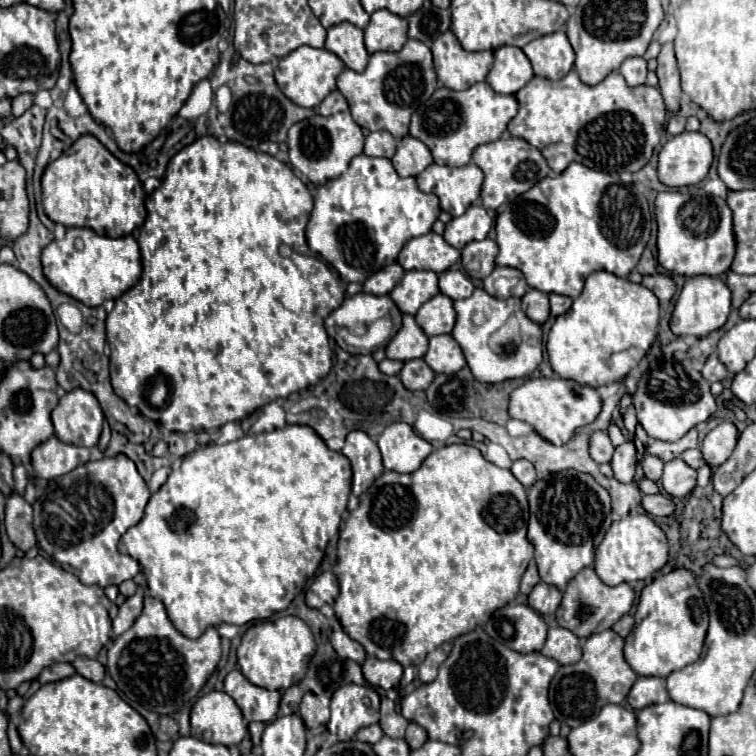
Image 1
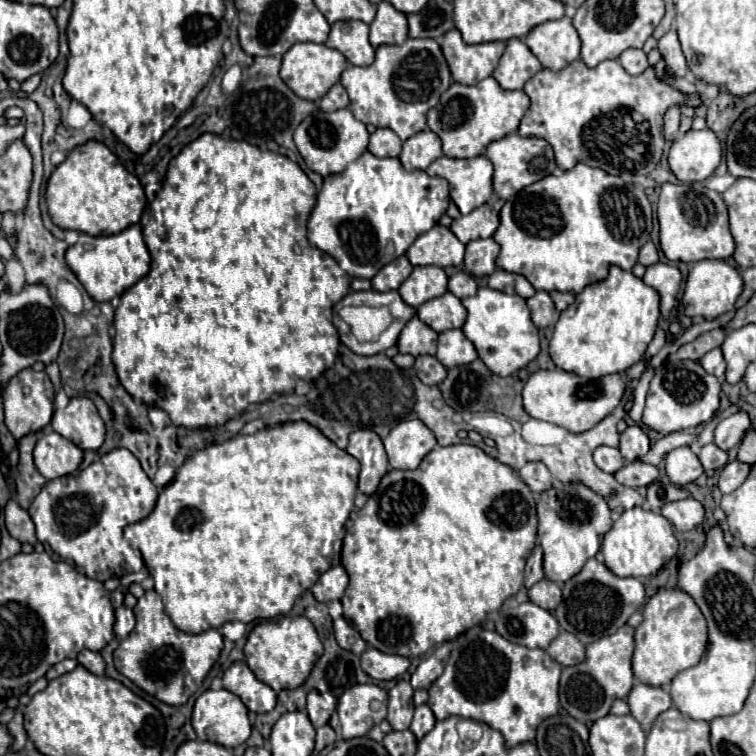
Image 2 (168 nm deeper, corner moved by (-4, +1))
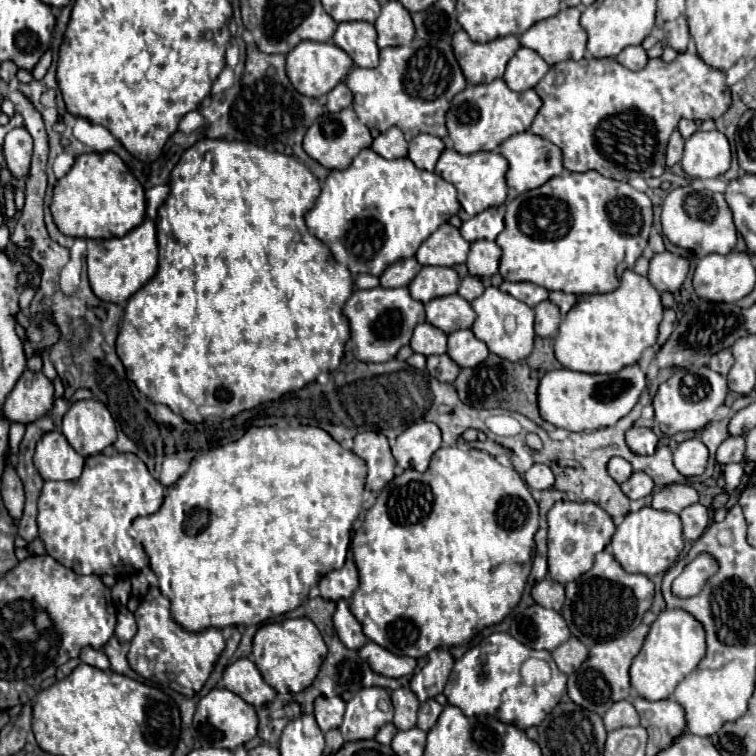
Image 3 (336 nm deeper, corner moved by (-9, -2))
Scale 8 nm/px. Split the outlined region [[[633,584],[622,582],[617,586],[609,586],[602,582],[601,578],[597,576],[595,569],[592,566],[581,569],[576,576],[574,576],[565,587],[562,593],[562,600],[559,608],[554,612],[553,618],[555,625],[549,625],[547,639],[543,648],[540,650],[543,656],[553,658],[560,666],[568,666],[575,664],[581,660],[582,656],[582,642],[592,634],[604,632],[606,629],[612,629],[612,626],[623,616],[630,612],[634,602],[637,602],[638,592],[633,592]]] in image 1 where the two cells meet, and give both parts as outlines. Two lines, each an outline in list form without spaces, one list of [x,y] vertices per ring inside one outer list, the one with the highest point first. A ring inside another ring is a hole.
[[[592,566],[581,569],[565,587],[559,608],[554,612],[555,625],[573,632],[583,642],[588,636],[612,629],[612,626],[630,612],[637,602],[638,592],[633,592],[633,584],[622,582],[609,586],[602,582]]]
[[[549,625],[547,639],[540,652],[553,658],[560,666],[568,666],[581,660],[582,642],[570,630]]]

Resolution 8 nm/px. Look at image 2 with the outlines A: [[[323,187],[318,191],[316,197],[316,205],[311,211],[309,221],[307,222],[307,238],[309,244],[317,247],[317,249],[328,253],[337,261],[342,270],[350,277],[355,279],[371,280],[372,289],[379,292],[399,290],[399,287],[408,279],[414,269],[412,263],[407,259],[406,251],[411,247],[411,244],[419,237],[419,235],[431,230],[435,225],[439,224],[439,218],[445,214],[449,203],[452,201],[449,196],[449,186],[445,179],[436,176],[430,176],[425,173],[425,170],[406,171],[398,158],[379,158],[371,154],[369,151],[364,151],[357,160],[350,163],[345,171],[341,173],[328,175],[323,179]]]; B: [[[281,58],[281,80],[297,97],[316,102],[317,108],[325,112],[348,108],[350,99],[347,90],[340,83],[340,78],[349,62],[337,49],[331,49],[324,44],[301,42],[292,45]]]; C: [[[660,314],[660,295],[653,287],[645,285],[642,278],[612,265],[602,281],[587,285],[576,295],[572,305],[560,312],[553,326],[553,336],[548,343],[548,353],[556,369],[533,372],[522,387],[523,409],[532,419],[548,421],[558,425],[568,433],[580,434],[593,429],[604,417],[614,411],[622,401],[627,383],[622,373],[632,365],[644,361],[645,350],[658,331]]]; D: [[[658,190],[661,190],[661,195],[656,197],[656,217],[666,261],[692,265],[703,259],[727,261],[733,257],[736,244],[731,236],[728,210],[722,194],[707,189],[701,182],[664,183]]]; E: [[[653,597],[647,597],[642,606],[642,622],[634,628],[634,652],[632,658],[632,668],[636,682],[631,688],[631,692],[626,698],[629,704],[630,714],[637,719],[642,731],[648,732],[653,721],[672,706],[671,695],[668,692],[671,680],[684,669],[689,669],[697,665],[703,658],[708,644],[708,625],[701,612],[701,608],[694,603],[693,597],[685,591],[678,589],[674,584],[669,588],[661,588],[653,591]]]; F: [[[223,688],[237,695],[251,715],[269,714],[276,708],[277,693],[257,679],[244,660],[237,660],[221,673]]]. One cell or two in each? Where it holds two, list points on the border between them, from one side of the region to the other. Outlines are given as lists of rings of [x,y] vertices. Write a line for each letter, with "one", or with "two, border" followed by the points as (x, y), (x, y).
A: two, border (405, 255), (397, 256), (386, 263), (371, 279)
B: two, border (339, 82), (335, 83), (317, 103)
C: two, border (557, 368), (586, 378), (598, 378), (611, 373), (620, 374)
D: one
E: two, border (636, 682), (662, 686), (666, 689)
F: one

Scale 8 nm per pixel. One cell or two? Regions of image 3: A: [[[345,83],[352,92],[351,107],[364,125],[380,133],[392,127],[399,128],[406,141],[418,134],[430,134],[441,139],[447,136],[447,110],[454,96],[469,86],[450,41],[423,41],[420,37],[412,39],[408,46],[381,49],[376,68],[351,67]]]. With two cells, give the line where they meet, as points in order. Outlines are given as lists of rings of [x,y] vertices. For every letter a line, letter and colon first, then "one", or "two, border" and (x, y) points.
A: one

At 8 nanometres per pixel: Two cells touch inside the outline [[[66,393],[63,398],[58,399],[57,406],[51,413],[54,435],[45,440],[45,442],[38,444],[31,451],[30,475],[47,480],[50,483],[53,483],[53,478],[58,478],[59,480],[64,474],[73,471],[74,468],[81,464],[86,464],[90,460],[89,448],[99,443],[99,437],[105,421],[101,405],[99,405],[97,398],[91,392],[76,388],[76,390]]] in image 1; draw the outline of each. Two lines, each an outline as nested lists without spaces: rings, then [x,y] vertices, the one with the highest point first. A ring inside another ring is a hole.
[[[81,388],[66,393],[51,413],[54,435],[65,444],[88,449],[96,446],[105,421],[101,405],[91,392]]]
[[[53,435],[31,451],[30,475],[53,483],[53,478],[59,480],[74,468],[86,464],[90,460],[89,452],[85,446],[65,444]]]

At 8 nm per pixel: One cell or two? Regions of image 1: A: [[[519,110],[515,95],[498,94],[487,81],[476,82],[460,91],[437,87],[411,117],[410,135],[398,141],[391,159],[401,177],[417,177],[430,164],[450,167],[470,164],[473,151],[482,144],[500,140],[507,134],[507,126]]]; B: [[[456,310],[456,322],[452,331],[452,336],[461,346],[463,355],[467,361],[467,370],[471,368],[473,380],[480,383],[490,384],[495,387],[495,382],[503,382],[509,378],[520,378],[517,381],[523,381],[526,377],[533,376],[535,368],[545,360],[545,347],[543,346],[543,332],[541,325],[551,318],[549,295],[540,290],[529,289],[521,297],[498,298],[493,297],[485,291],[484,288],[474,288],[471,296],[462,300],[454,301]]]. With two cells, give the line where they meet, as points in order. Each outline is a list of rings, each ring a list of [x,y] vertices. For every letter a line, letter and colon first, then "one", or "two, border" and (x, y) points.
A: two, border (409, 135), (419, 139), (428, 148), (434, 162)
B: two, border (521, 299), (524, 313), (540, 325)

